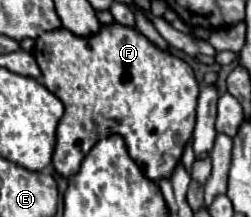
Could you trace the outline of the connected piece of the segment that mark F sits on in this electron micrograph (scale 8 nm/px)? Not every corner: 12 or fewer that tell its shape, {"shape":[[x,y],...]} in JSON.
{"shape":[[116,21],[36,39],[64,105],[52,165],[124,137],[152,181],[196,123],[186,61]]}

